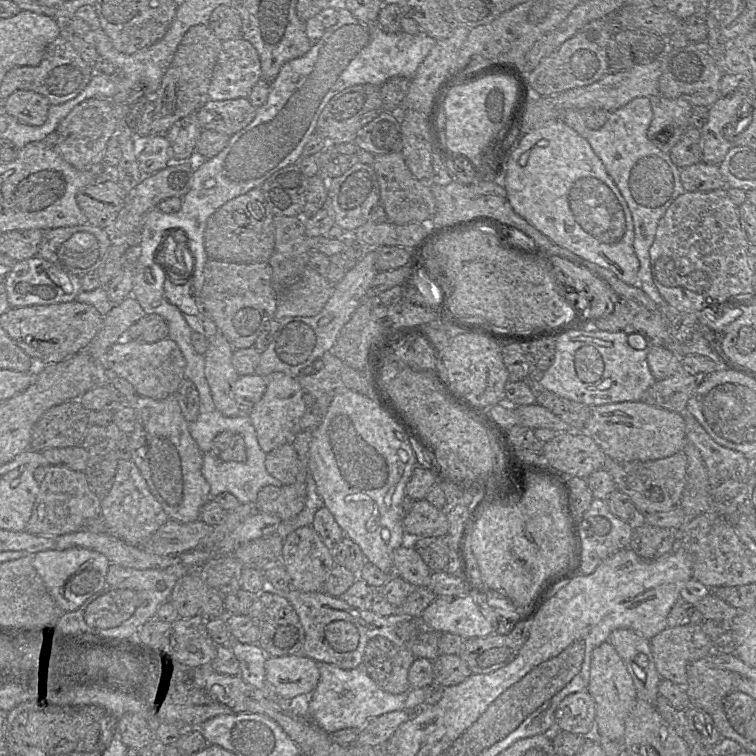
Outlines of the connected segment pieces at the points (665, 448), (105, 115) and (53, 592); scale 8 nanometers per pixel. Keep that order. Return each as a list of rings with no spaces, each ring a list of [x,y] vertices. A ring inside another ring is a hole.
[[[642,400],[592,407],[585,432],[609,458],[623,462],[647,462],[667,458],[683,451],[688,442],[682,414],[650,405]]]
[[[89,98],[75,106],[55,129],[56,151],[78,170],[89,170],[103,162],[110,138],[118,131],[116,111],[109,99]]]
[[[81,547],[41,551],[34,554],[32,563],[50,595],[64,612],[77,610],[107,585],[106,576],[111,564],[103,554]]]

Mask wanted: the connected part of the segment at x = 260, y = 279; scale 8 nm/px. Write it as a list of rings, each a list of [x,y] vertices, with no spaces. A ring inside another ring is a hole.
[[[209,259],[203,272],[204,284],[200,298],[218,331],[228,339],[234,350],[254,347],[265,325],[275,319],[278,306],[270,264],[232,263]]]

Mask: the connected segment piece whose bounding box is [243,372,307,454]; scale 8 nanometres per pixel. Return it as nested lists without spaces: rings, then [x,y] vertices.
[[[282,372],[271,374],[267,378],[267,388],[262,399],[247,413],[256,430],[258,443],[265,453],[285,445],[292,444],[300,432],[300,419],[307,406],[303,401],[304,390],[297,378]]]

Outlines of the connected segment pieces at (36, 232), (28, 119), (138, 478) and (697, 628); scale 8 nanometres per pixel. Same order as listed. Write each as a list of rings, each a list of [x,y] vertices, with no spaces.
[[[41,229],[13,230],[3,233],[1,253],[16,261],[38,255],[44,231]]]
[[[17,90],[2,103],[9,115],[28,125],[44,124],[51,107],[49,99],[34,90]]]
[[[132,460],[119,461],[112,488],[101,501],[101,515],[113,535],[135,546],[142,546],[169,519]]]
[[[687,624],[668,627],[650,640],[656,669],[661,679],[667,679],[685,687],[687,685],[688,666],[713,652],[713,641],[702,629],[702,624]]]

